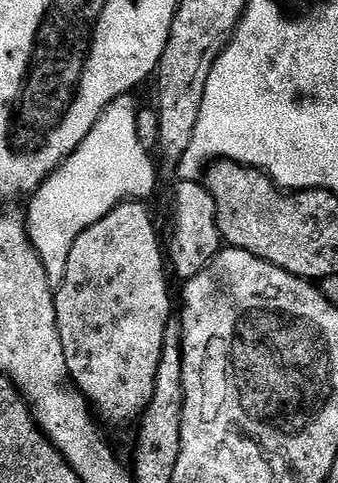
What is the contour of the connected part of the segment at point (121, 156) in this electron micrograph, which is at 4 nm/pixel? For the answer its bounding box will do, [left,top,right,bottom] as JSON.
[27,95,153,287]

